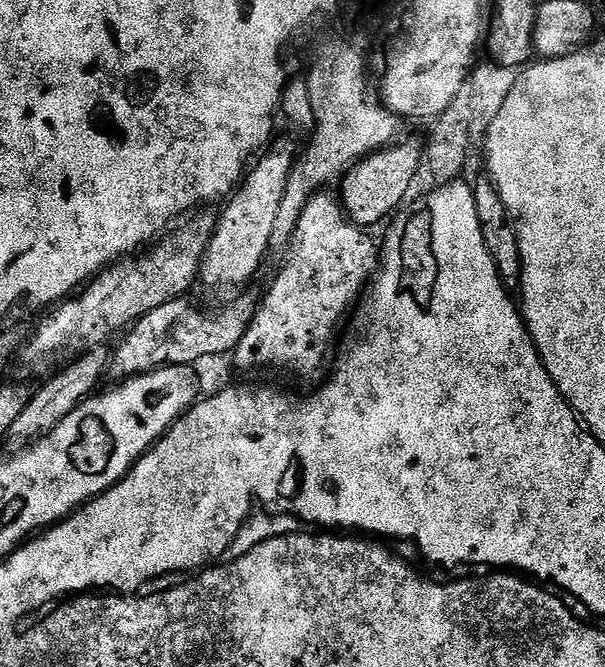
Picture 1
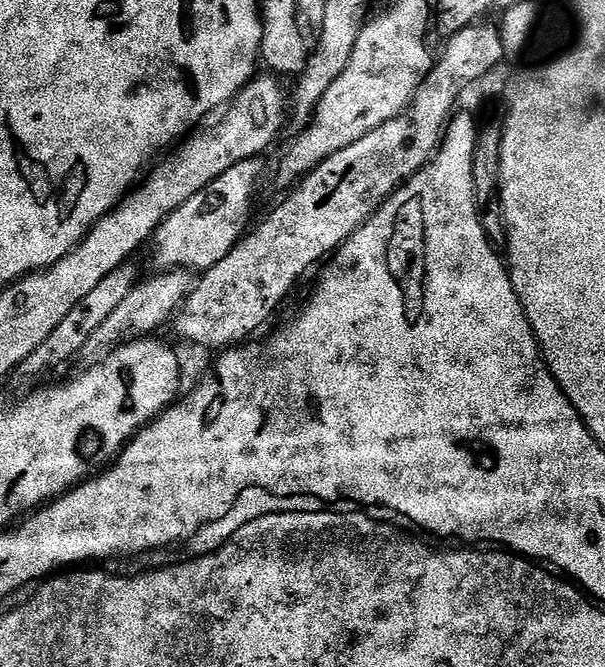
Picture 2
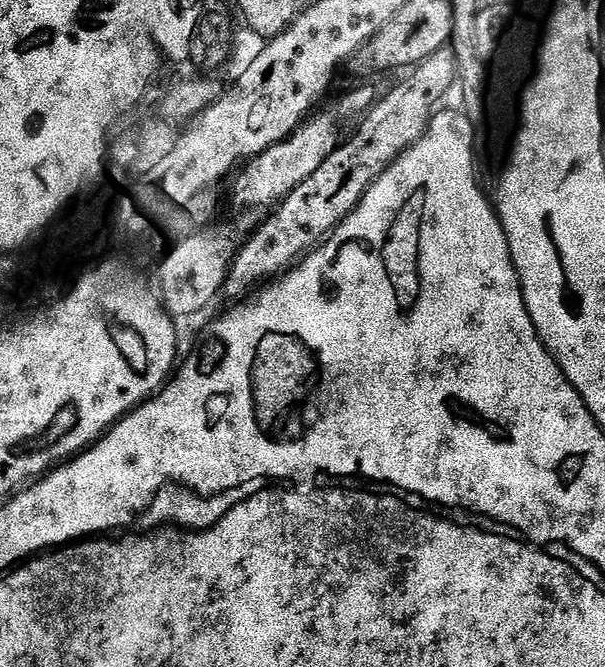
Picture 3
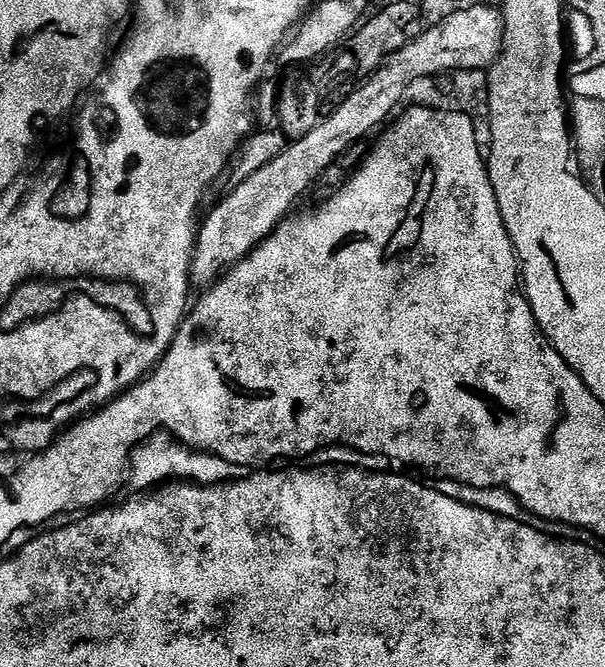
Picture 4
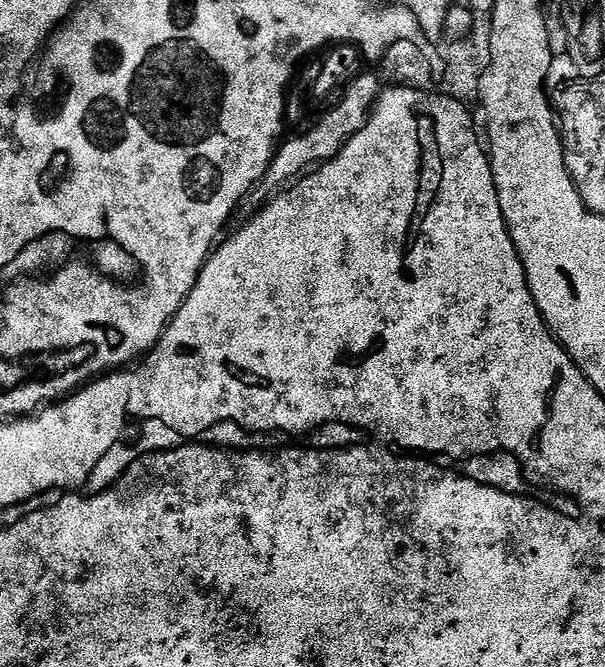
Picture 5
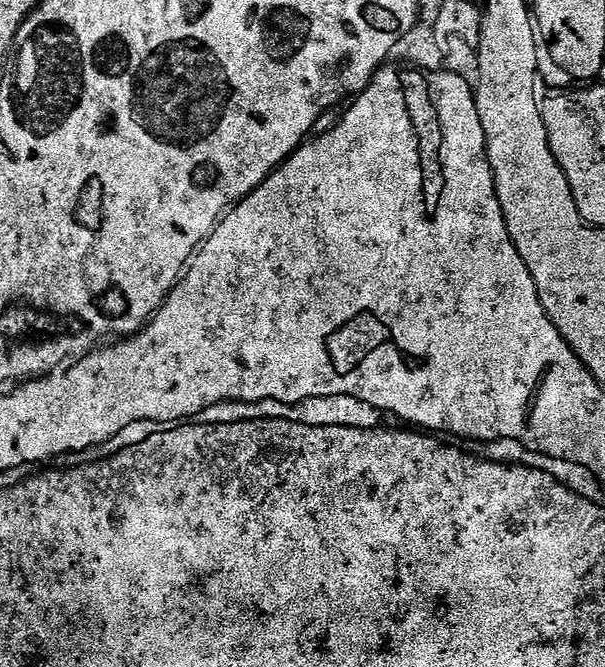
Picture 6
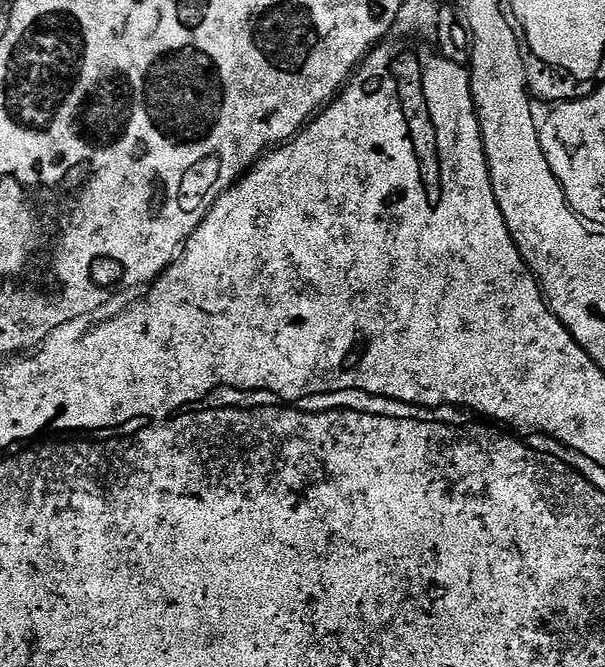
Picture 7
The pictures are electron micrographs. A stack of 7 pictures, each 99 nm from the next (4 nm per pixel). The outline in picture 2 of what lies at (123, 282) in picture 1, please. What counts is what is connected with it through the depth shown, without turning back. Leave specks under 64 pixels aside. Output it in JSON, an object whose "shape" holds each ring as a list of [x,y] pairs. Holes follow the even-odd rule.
{"shape":[[[259,159],[243,160],[226,174],[214,178],[210,186],[198,190],[194,198],[186,198],[178,210],[167,216],[147,245],[148,260],[157,273],[163,274],[173,270],[191,270],[203,274],[209,268],[218,266],[230,250],[244,239],[249,231],[248,219],[252,216],[252,203],[256,200],[256,179],[263,174],[264,168]]]}

